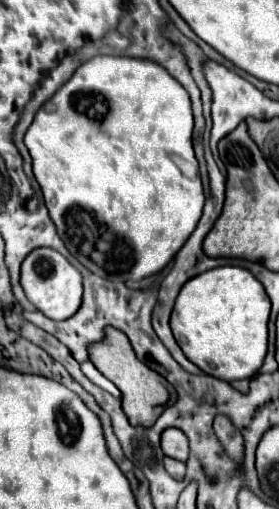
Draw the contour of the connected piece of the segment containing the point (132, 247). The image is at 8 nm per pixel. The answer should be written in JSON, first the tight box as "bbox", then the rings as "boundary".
{"bbox":[25,55,205,281],"boundary":[[[97,55],[89,61],[85,61],[73,77],[61,85],[61,89],[37,111],[31,127],[25,133],[25,145],[33,157],[33,173],[39,185],[43,185],[43,197],[45,205],[49,209],[49,215],[57,227],[59,237],[63,239],[65,247],[69,253],[81,261],[91,273],[109,279],[109,281],[141,281],[147,277],[153,277],[161,273],[177,255],[181,245],[189,239],[189,235],[195,231],[203,203],[205,203],[205,193],[203,193],[203,183],[199,175],[199,161],[195,159],[193,145],[191,145],[191,135],[193,135],[193,109],[191,109],[191,99],[185,87],[179,85],[175,77],[169,75],[169,71],[159,65],[157,61],[149,59],[137,59],[137,57],[115,57],[115,55]]]}

